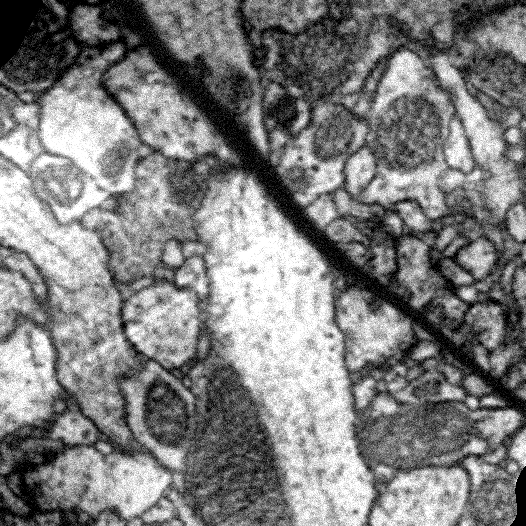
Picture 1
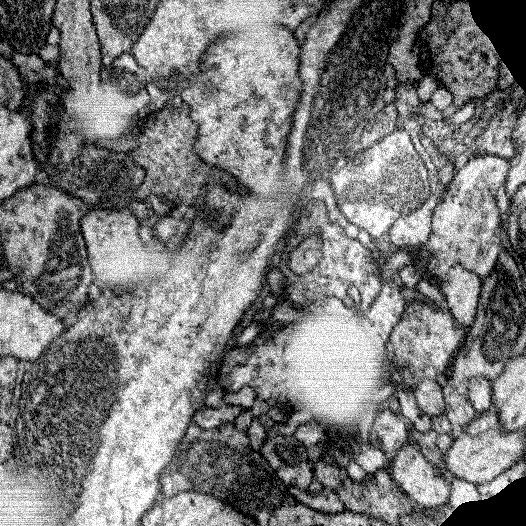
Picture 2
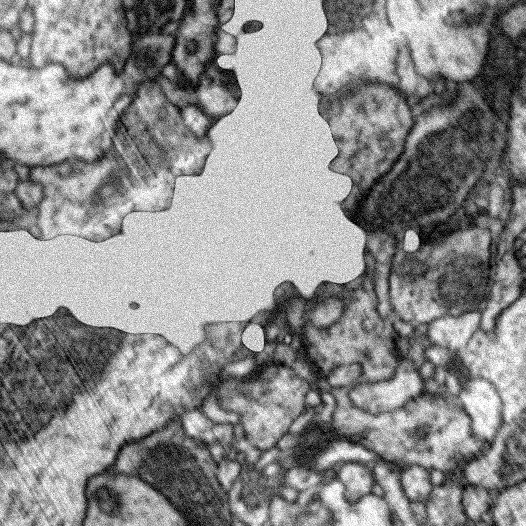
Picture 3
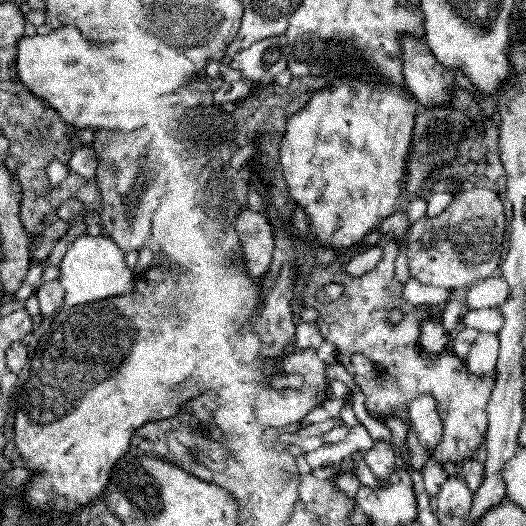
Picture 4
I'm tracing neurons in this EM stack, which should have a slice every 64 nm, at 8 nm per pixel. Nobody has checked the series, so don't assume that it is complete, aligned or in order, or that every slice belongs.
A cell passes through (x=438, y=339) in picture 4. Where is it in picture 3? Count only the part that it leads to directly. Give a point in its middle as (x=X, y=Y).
(x=376, y=399)

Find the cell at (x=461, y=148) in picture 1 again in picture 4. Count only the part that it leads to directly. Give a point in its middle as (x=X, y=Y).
(x=484, y=359)

